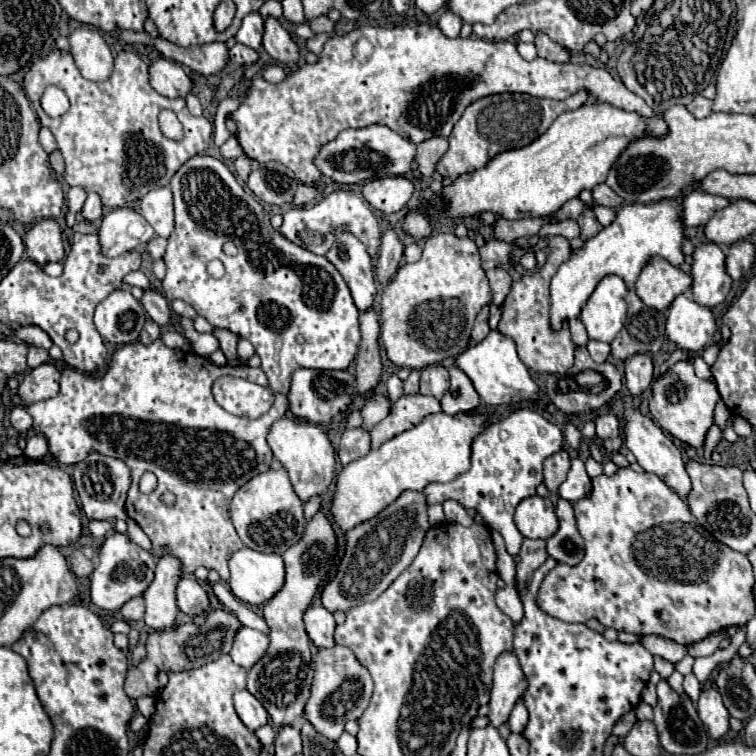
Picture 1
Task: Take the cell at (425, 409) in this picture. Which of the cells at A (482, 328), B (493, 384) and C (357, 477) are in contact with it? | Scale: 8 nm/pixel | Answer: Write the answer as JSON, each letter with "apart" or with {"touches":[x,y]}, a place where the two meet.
{"A":"apart","B":"apart","C":{"touches":[407,429]}}

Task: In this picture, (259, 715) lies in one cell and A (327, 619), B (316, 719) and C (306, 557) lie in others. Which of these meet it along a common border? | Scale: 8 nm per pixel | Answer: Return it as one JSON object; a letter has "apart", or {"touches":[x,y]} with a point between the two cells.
{"A":"apart","B":"apart","C":{"touches":[260,702]}}

